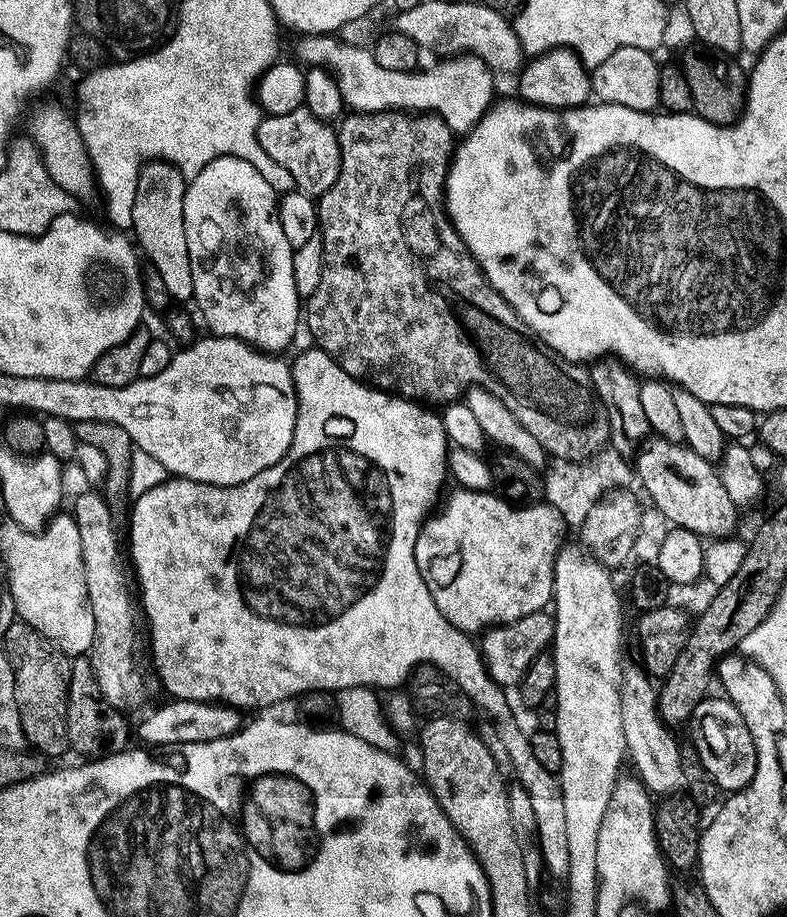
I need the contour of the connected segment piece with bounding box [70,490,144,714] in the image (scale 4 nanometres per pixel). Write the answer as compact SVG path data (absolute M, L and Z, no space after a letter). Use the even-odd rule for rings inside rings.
M88 490L92 492L84 492L76 500L76 505L70 508L71 515L76 518L76 525L78 526L78 535L82 538L82 562L86 566L86 594L90 598L90 606L94 610L94 626L96 627L96 646L92 649L90 657L92 660L92 668L97 670L98 684L101 687L102 694L106 700L116 709L119 709L125 714L132 714L135 708L140 708L144 704L144 676L140 673L140 664L136 661L136 616L138 620L138 612L132 609L132 596L128 593L128 584L124 581L124 568L120 565L120 536L116 533L116 520L112 517L112 508L98 496L97 491Z

